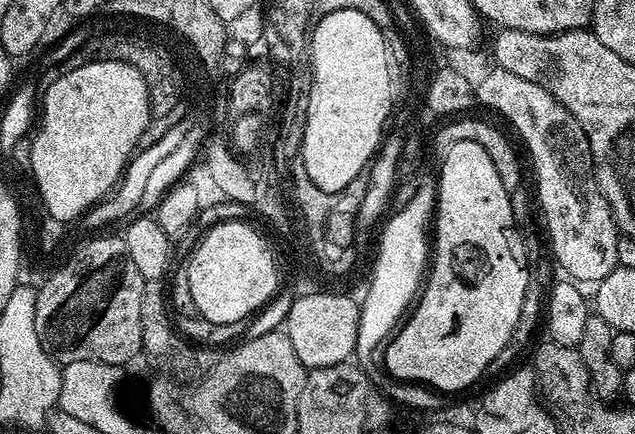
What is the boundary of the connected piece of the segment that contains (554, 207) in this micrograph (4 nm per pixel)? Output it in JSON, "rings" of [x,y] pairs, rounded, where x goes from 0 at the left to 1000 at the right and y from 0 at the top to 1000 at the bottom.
{"rings":[[[786,154],[775,161],[748,198],[748,230],[757,242],[770,242],[783,251],[809,295],[819,304],[822,323],[831,332],[831,353],[838,359],[838,380],[844,387],[844,445],[850,452],[850,472],[857,479],[857,509],[863,516],[863,546],[869,553],[868,590],[890,620],[902,650],[932,647],[942,652],[961,634],[961,624],[973,618],[973,530],[964,500],[965,475],[959,472],[943,426],[939,422],[932,387],[932,359],[926,346],[926,323],[904,265],[866,219],[847,191],[835,191],[835,182],[816,182],[816,173],[803,173],[803,164]]]}

